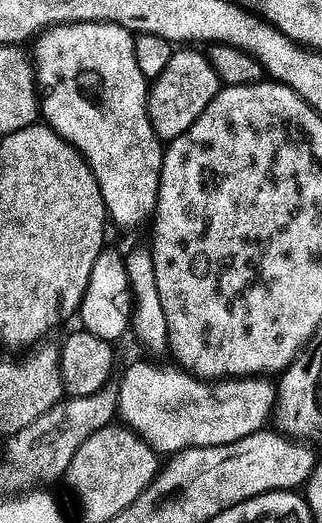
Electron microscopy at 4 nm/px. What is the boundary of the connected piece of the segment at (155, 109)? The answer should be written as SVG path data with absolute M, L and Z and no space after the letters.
M181 48L173 55L165 72L152 83L149 92L149 122L162 143L168 144L187 132L220 93L223 83L212 61L193 50Z

